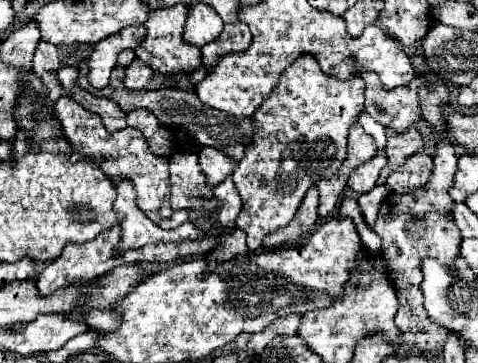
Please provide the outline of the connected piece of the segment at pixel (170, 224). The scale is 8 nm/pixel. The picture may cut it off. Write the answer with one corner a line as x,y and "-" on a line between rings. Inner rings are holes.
174,211
172,219
160,219
160,215
148,215
148,217
162,229
176,229
180,225
180,211

